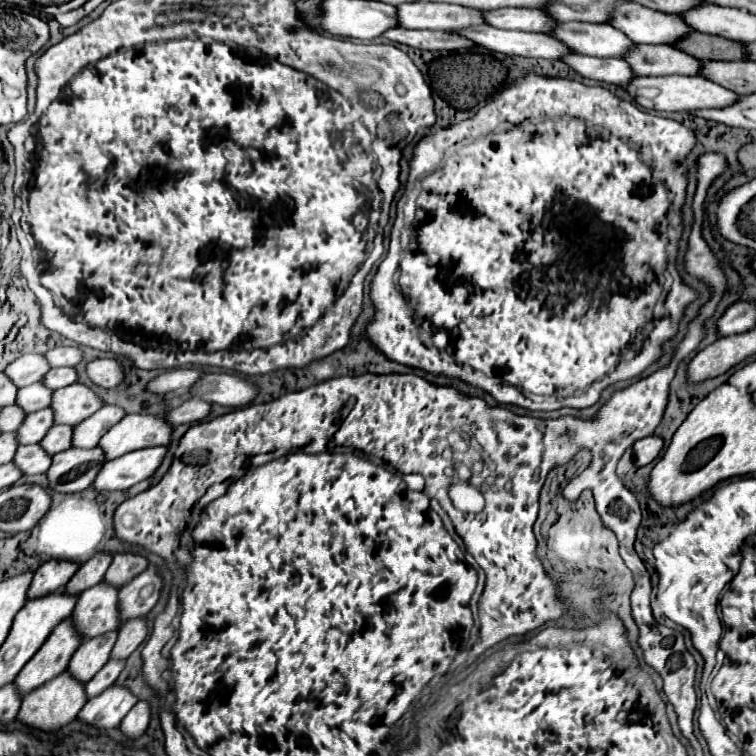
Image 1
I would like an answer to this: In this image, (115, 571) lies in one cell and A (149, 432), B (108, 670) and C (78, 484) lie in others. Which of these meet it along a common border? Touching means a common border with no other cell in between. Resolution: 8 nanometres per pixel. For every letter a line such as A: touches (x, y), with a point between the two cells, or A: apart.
A: apart
B: apart
C: apart

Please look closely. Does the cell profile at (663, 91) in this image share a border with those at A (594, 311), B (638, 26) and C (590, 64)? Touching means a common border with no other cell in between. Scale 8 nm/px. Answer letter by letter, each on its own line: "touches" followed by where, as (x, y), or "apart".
A: touches (650, 111)
B: apart
C: touches (631, 81)

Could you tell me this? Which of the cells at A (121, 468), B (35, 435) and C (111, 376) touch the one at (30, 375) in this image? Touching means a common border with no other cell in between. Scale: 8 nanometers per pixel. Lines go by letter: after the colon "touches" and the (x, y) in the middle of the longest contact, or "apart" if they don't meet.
A: apart
B: apart
C: apart

